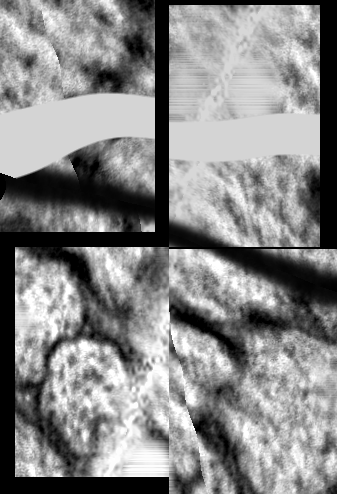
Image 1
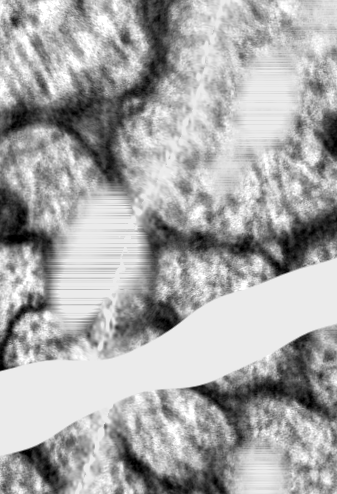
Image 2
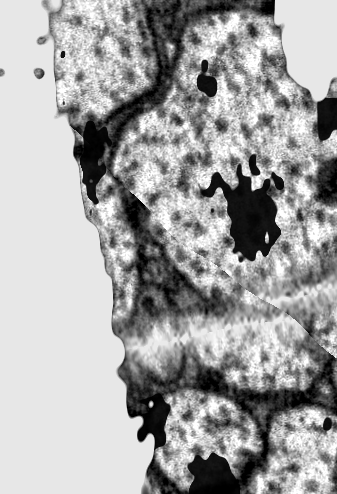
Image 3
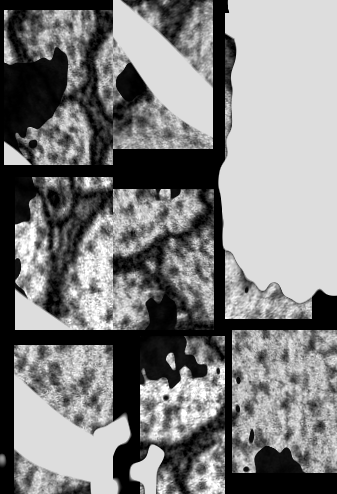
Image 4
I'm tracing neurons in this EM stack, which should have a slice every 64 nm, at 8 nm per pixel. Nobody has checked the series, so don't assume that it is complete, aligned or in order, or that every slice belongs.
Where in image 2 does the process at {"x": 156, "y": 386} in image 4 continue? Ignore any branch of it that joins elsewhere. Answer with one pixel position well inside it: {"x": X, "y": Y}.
{"x": 171, "y": 425}

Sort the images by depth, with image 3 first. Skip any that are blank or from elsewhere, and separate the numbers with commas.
3, 4, 1, 2

